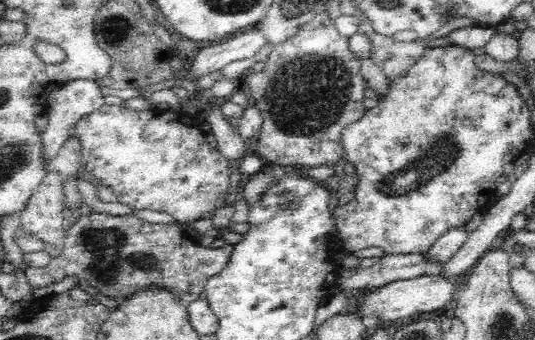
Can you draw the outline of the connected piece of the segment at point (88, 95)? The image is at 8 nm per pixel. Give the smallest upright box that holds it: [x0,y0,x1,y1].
[41,79,105,162]

